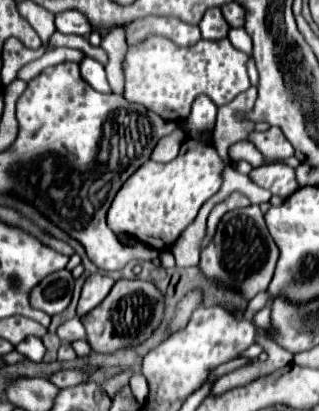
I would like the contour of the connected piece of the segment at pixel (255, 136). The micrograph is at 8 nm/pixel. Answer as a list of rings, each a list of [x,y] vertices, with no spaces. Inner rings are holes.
[[[275,126],[265,132],[249,132],[247,142],[251,142],[263,156],[273,160],[293,156],[293,146],[289,146],[289,140],[285,140],[283,132]]]

